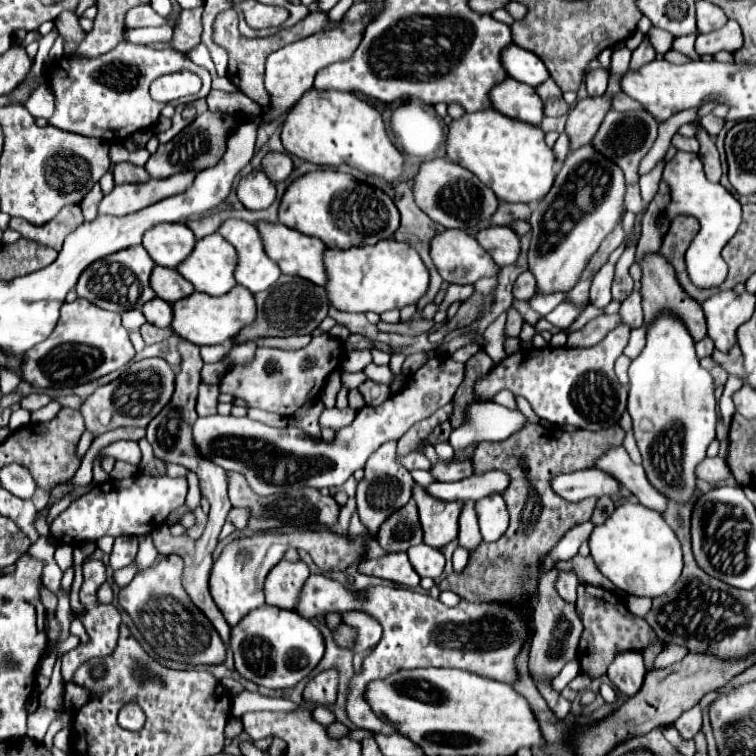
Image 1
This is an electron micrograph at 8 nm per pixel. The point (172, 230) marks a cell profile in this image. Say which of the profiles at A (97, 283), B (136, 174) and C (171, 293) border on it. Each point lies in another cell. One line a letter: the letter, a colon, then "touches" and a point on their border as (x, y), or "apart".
A: touches (148, 254)
B: apart
C: touches (165, 267)

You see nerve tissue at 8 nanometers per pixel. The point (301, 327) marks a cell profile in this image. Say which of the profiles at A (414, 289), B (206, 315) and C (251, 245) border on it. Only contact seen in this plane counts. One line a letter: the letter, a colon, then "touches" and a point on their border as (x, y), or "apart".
A: touches (326, 295)
B: touches (251, 323)
C: touches (269, 287)

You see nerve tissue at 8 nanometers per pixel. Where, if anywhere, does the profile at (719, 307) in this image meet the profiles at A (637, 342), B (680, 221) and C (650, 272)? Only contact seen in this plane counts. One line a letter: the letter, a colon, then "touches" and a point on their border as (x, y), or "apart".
A: apart
B: touches (708, 296)
C: touches (704, 317)

